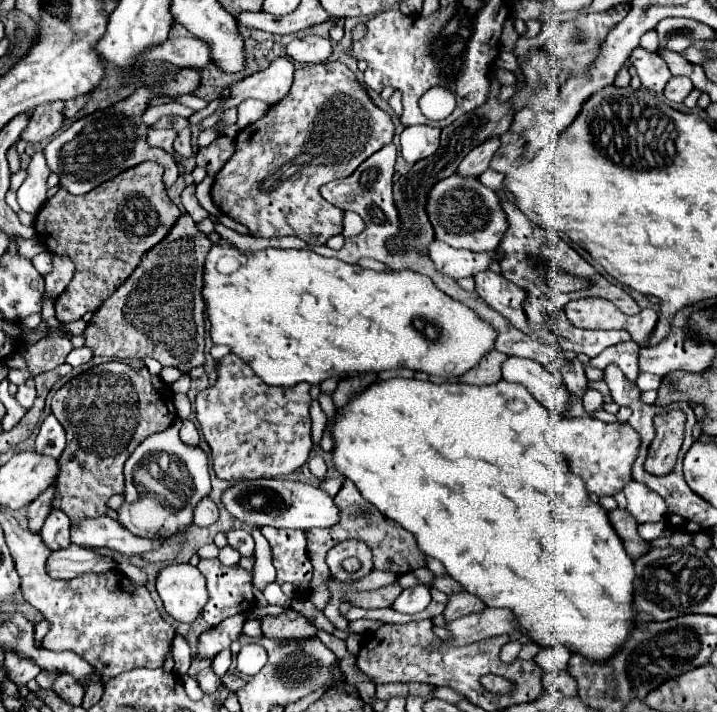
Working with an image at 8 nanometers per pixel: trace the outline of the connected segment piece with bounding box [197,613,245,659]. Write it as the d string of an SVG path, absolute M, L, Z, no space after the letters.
M239 613L225 619L217 629L205 631L197 643L197 653L207 655L207 659L213 659L213 655L217 655L221 649L227 649L237 637L243 635L243 623L245 619Z

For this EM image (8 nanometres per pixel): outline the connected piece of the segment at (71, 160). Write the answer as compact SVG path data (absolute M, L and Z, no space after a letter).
M199 69L171 71L153 85L153 93L149 93L147 87L137 87L131 97L127 97L107 109L99 109L91 115L77 119L71 127L61 131L57 137L53 137L45 145L43 153L47 159L47 167L59 175L59 185L63 189L67 189L71 195L85 195L85 193L93 191L97 185L103 185L105 181L117 177L117 173L123 173L125 169L139 165L139 161L159 163L165 169L163 181L167 187L171 187L179 175L177 163L171 153L151 147L147 143L147 133L151 127L143 123L143 113L153 99L157 99L157 97L177 99L181 95L193 93L199 85L201 85Z

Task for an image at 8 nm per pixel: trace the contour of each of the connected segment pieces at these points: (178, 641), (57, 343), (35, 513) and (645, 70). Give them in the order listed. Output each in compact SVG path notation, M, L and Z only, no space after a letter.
M175 637L173 639L173 659L175 659L175 673L179 675L185 675L185 669L189 667L189 661L191 661L191 653L189 653L189 645L183 637Z
M49 337L35 345L27 345L25 349L21 349L21 355L27 359L29 371L33 375L39 375L43 371L51 371L63 365L69 351L73 351L73 345L69 339Z
M49 487L47 491L43 491L29 507L27 507L27 519L29 519L29 531L31 533L39 533L45 517L49 515L49 503L55 495L55 487Z
M643 47L633 49L631 61L637 69L641 85L653 93L661 93L663 87L667 85L667 81L671 79L671 71L669 71L667 63L657 53L649 53Z

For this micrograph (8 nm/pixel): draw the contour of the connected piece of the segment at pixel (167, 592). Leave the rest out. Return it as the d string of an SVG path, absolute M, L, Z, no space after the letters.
M189 563L165 567L157 577L157 591L165 611L181 623L193 623L209 601L205 577Z

